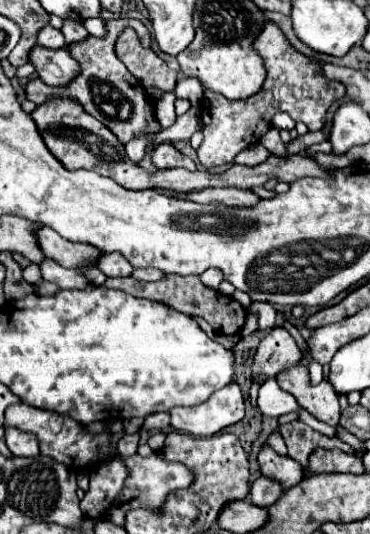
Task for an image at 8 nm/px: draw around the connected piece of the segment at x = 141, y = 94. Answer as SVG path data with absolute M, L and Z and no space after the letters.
M134 18L106 20L104 22L106 36L102 36L102 38L88 36L86 40L74 42L66 48L70 52L70 56L74 56L74 60L78 60L78 64L82 66L82 72L76 76L76 80L72 80L66 88L50 88L48 84L42 84L40 78L32 78L26 84L26 98L32 100L34 104L42 104L48 96L76 98L86 108L86 112L90 112L96 120L106 124L118 136L118 140L122 144L126 144L142 128L150 128L154 132L160 130L160 124L156 122L156 118L152 114L152 104L150 104L150 100L146 100L144 88L140 86L140 82L130 74L130 70L114 54L116 36L120 34L120 30L124 26L134 28L142 44L150 44L150 32L146 30L146 26L140 20L134 20Z

